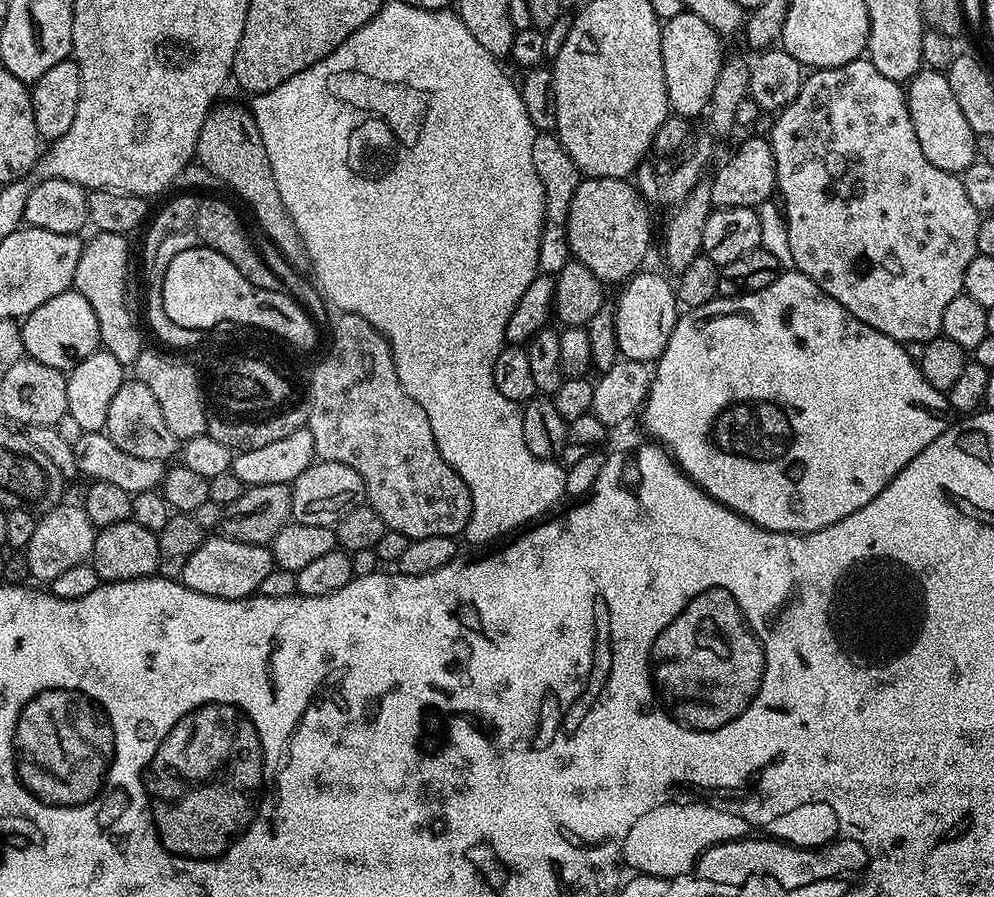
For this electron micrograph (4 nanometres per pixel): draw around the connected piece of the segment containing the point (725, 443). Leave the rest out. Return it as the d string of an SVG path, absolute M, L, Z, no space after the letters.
M795 270L781 271L779 278L770 286L766 286L766 290L758 290L757 292L745 292L743 296L720 296L715 300L706 302L697 308L687 309L677 319L674 326L674 334L670 334L670 342L666 342L666 350L660 355L660 359L655 361L654 371L652 372L652 385L648 391L648 398L644 402L642 409L642 417L644 416L644 424L648 427L648 432L653 441L659 442L666 449L669 456L676 461L676 465L684 471L689 478L695 482L707 496L712 496L720 504L726 505L730 510L734 510L739 516L744 516L750 522L754 522L759 528L766 530L774 530L775 532L817 532L826 526L834 526L834 522L842 522L850 514L854 514L858 510L862 510L862 506L866 506L866 502L870 502L874 498L878 498L878 494L882 494L882 490L907 464L914 458L918 458L918 454L922 454L922 450L926 450L926 446L930 446L930 442L934 442L934 438L941 436L948 427L950 427L950 409L948 407L948 397L945 393L934 390L934 386L930 386L930 382L926 382L926 378L922 374L919 363L908 352L909 349L903 343L894 338L890 338L886 334L882 334L874 326L866 326L858 318L854 318L854 314L850 314L838 302L834 302L834 298L830 298L830 294L826 294L816 285L811 278L804 276L801 272Z

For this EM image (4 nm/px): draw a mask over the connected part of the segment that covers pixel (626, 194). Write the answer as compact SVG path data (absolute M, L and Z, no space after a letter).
M589 176L581 179L578 190L574 190L574 198L570 198L568 245L572 256L608 286L623 285L641 271L652 244L649 201L632 182L628 178Z

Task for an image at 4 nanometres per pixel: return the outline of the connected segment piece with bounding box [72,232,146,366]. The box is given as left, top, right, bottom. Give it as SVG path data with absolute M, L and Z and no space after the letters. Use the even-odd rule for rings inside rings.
M96 232L83 241L84 249L78 258L78 270L74 270L72 288L94 310L98 318L98 334L103 351L114 354L125 366L135 365L138 354L146 347L146 340L128 309L128 236L109 232Z

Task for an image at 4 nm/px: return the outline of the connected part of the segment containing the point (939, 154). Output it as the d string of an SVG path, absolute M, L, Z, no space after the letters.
M921 67L920 71L907 81L906 99L910 118L914 122L914 134L918 134L918 146L926 154L926 162L946 170L962 174L978 159L978 137L970 130L970 122L962 115L954 90L950 90L947 75L932 68Z

